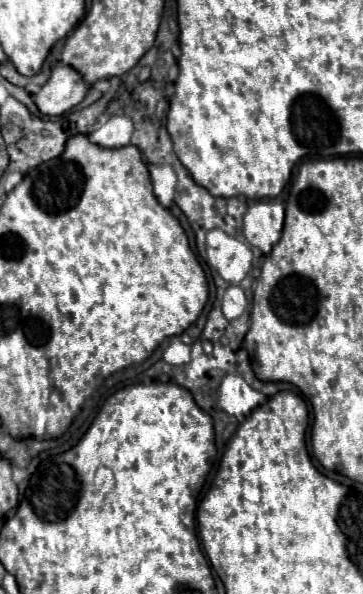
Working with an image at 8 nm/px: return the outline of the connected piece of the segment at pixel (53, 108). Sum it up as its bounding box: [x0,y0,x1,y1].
[33,64,89,116]

